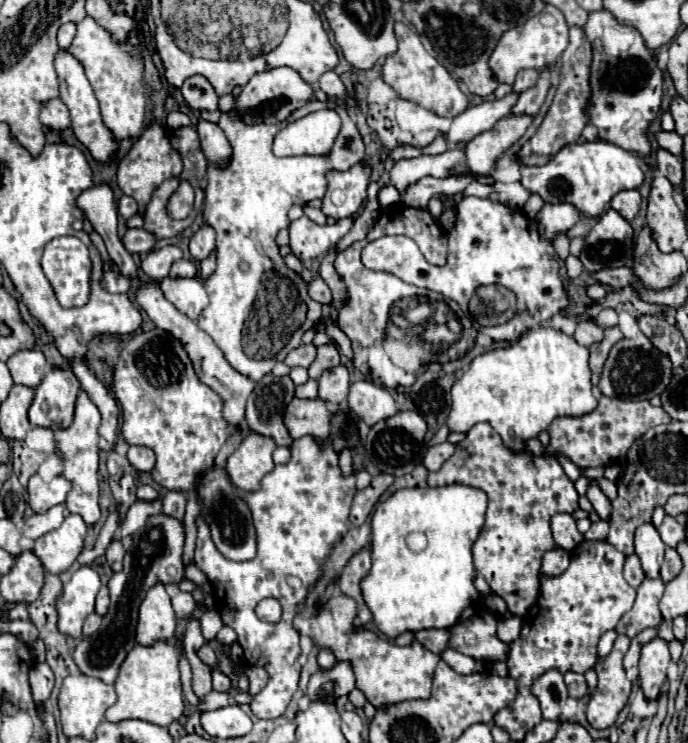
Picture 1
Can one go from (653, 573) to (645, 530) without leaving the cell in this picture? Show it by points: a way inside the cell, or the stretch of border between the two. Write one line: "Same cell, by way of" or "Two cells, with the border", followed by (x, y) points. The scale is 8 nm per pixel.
Same cell, by way of (653, 552)

